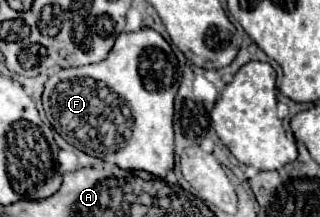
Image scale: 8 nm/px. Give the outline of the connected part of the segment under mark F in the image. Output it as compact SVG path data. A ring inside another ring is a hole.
M142 28L138 32L122 32L102 62L56 70L48 78L42 94L46 118L54 130L78 150L94 158L102 158L104 162L114 162L124 170L144 170L164 178L175 165L173 116L178 92L176 68L178 60L170 44L156 30Z

